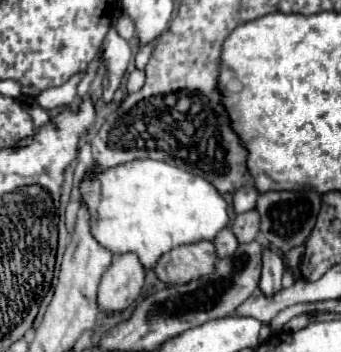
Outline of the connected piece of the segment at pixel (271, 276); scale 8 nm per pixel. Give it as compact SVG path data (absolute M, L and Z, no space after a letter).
M265 247L261 261L263 261L263 271L261 271L259 287L265 295L273 295L281 289L281 277L283 277L283 269L285 269L281 253Z

